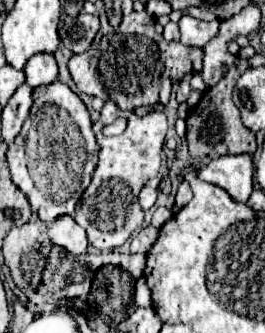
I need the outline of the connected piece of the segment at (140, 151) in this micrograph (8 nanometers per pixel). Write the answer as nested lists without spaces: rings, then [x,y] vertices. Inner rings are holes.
[[[107,100],[101,110],[101,118],[93,124],[93,130],[99,144],[99,164],[95,168],[89,188],[83,192],[81,204],[75,210],[75,222],[87,232],[90,254],[96,253],[97,250],[113,250],[117,246],[123,246],[127,238],[137,228],[141,228],[145,214],[137,198],[143,184],[159,172],[159,152],[165,142],[167,118],[163,112],[151,112],[143,118],[137,118],[133,112],[123,112]],[[117,118],[127,120],[127,130],[121,136],[105,136],[101,132],[103,126],[115,122]]]

